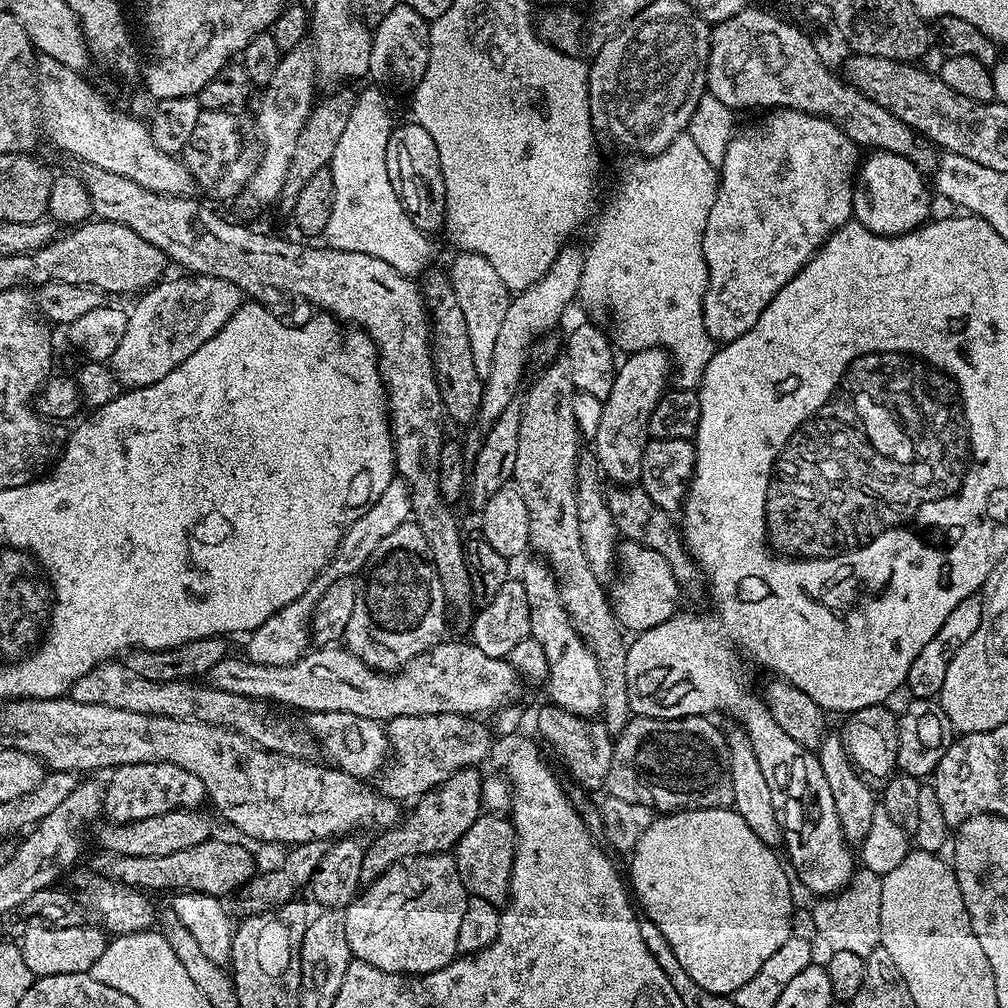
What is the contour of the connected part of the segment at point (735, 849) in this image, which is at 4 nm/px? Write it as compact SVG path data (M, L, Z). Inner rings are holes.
M699 808L689 812L657 815L653 819L650 830L646 830L642 838L638 838L638 846L630 853L630 860L632 860L630 888L642 912L644 907L643 915L652 920L654 926L658 926L658 930L662 930L662 938L666 938L670 950L674 950L674 958L682 962L682 970L686 970L686 974L690 974L690 978L694 978L694 982L698 982L702 990L731 996L733 992L746 986L746 982L750 982L750 978L754 978L754 974L758 974L758 969L770 959L770 954L775 954L781 948L782 942L786 942L786 938L792 935L794 903L792 904L792 888L788 885L789 873L782 860L780 865L779 858L772 852L775 852L773 845L762 842L762 838L758 838L758 834L754 834L754 830L750 830L750 826L746 826L746 822L742 822L742 818L732 808Z

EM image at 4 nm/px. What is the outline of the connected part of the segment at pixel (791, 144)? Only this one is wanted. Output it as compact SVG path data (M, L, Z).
M778 108L765 116L768 117L764 124L746 129L741 136L733 135L729 142L725 160L718 167L714 206L710 206L702 238L708 271L702 314L710 338L721 345L742 338L758 322L774 294L804 269L833 232L853 219L852 189L858 171L858 145L852 136L827 116L811 116L793 108Z

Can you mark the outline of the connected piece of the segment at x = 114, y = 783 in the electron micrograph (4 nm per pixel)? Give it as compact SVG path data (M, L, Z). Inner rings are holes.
M146 762L145 764L123 764L111 773L112 781L103 789L103 815L109 821L118 824L132 824L142 818L150 818L158 814L173 812L179 808L193 810L205 803L206 793L202 786L202 778L190 774L190 770L182 770L182 766L174 766L166 762Z

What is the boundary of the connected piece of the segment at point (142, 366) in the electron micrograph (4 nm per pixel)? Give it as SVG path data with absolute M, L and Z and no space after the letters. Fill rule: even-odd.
M180 274L177 280L168 279L153 284L128 312L126 334L110 361L113 374L125 389L150 386L158 382L158 378L166 378L166 374L186 362L202 342L210 342L240 309L242 293L234 282L191 274Z

